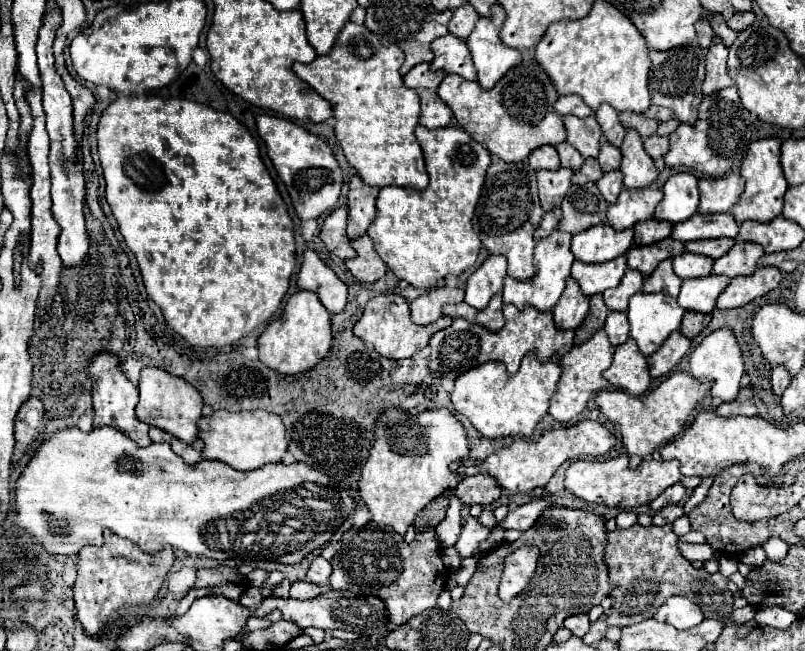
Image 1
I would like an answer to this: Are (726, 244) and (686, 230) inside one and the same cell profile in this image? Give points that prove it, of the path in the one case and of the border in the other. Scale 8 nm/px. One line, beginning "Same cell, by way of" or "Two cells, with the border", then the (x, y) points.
Two cells, with the border (684, 244), (688, 243), (689, 241), (698, 241), (699, 239), (718, 239), (719, 237), (728, 237), (736, 239)

